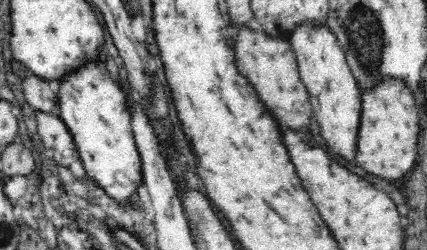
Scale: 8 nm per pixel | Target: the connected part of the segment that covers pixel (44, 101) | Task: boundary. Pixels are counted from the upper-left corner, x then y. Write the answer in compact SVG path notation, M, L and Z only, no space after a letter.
M28 72L28 75L23 79L22 86L25 101L35 111L43 111L44 113L57 112L57 86L54 83Z

